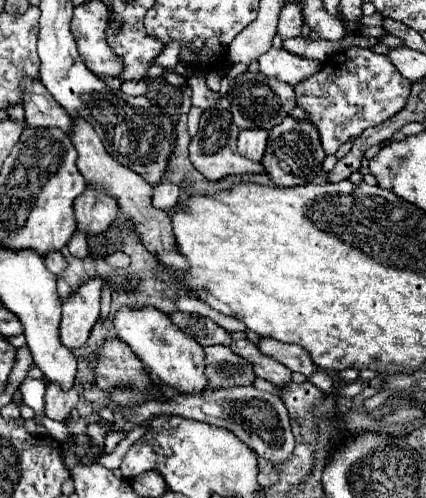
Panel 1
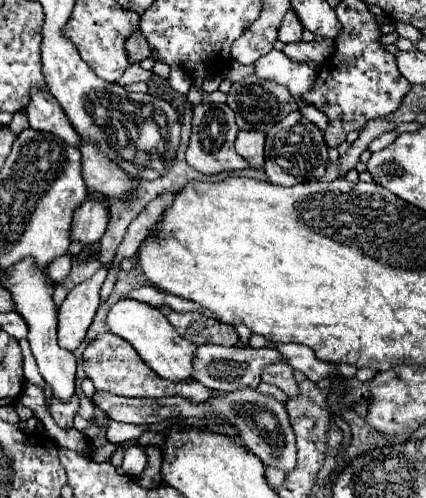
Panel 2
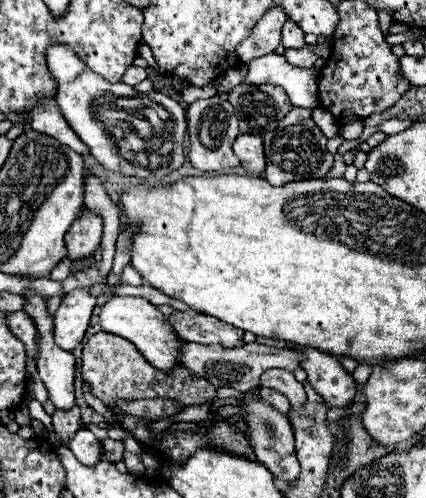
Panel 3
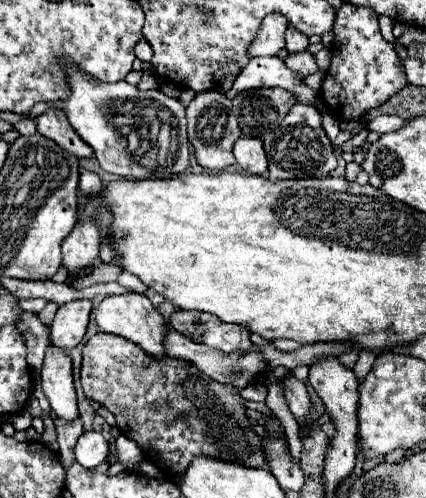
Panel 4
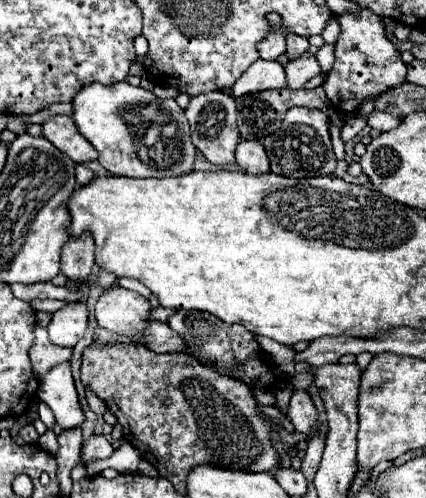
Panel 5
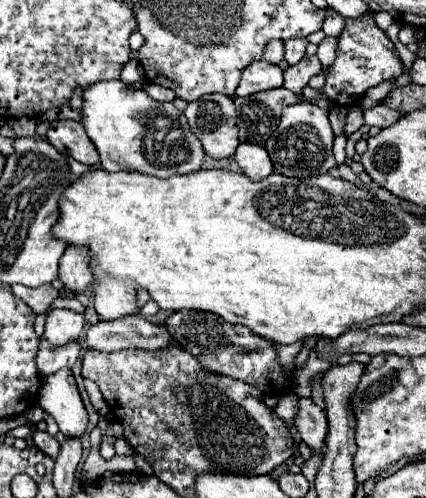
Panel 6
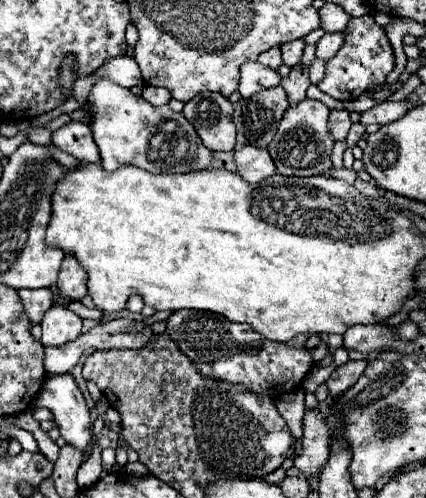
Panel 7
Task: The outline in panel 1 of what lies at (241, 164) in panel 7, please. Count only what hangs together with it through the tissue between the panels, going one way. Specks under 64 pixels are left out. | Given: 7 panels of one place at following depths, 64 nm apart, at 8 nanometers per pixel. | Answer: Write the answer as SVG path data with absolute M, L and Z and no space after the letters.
M240 130L238 136L238 152L254 162L262 162L264 156L264 148L266 148L266 140L268 140L268 132L266 130Z

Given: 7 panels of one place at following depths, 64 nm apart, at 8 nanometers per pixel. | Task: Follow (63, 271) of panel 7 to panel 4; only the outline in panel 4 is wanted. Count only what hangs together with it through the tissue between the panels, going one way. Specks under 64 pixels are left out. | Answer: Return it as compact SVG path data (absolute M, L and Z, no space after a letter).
M96 222L76 224L62 244L62 266L76 274L94 264L100 250L100 230Z

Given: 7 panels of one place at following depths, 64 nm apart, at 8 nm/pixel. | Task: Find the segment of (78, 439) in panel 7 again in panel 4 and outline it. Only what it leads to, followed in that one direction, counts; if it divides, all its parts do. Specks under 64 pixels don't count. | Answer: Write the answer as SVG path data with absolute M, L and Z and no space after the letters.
M50 348L40 372L40 386L48 398L52 412L62 420L78 418L78 400L72 384L72 360L64 350Z

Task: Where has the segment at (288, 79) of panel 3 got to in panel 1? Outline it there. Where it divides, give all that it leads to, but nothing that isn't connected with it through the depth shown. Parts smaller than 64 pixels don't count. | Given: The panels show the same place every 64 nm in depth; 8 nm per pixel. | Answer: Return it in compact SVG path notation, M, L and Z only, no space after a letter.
M270 48L266 54L262 54L258 58L258 64L260 64L260 72L266 78L276 78L290 86L298 86L302 80L306 80L308 76L312 76L320 70L318 60L292 56L284 48L280 48L280 50Z

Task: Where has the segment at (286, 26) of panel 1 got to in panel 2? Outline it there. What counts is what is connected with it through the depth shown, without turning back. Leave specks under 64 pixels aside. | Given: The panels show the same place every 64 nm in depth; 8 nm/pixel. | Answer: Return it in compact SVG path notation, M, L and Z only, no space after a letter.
M288 10L288 14L282 20L280 32L278 32L278 40L284 44L298 44L302 40L302 24L300 20L296 20L296 14L292 10Z

